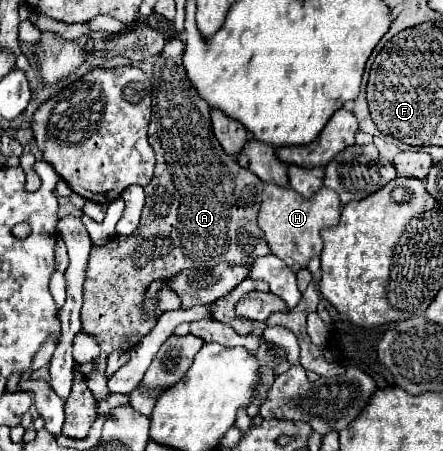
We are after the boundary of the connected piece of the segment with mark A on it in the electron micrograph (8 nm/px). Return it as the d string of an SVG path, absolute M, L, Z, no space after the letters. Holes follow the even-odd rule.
M179 38L165 44L159 60L153 68L153 114L149 122L149 142L155 150L157 164L151 184L145 188L145 208L141 216L139 228L129 236L113 236L105 246L93 248L87 262L87 274L83 284L83 306L81 306L81 322L83 332L91 334L99 342L99 358L93 362L93 370L89 372L89 390L101 400L105 398L103 386L103 370L107 364L107 356L113 350L129 350L147 336L157 318L167 310L179 310L181 300L169 288L169 280L177 276L185 268L213 268L219 262L231 264L251 264L259 256L267 256L271 250L267 246L263 230L257 226L257 212L261 206L263 182L247 168L241 168L237 160L221 148L211 130L209 106L195 94L191 80L183 70L183 42ZM153 280L161 280L159 288L159 304L155 316L147 316L143 310L143 298L147 286Z

